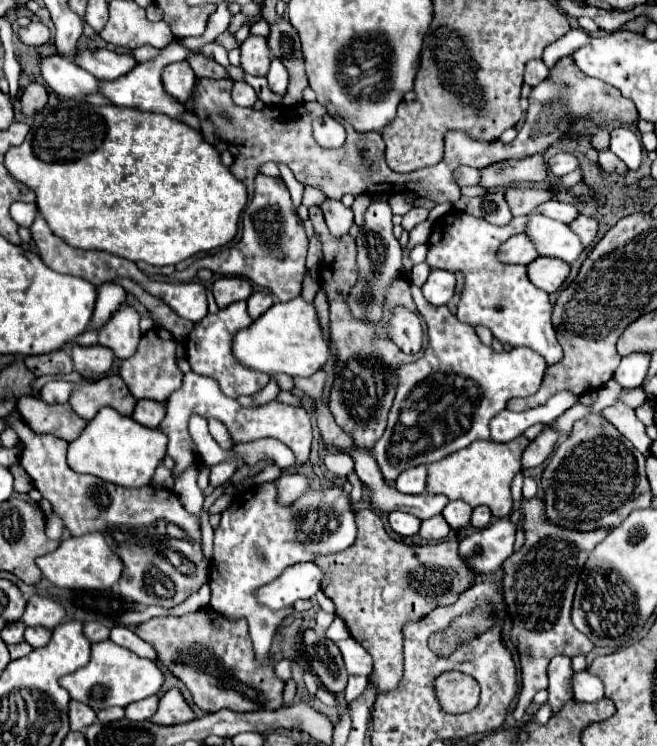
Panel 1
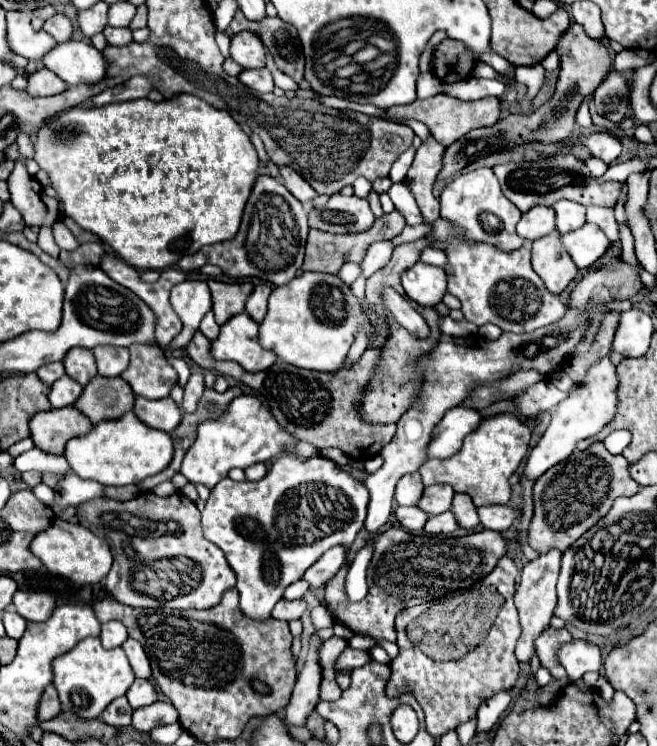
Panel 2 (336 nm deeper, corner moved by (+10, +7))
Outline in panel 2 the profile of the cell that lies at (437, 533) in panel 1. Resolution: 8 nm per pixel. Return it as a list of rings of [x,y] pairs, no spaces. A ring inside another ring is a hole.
[[[445,511],[445,513],[439,513],[439,515],[431,515],[429,521],[425,523],[425,531],[433,533],[433,535],[437,535],[437,533],[449,535],[455,529],[457,529],[457,521],[455,521],[451,511]]]

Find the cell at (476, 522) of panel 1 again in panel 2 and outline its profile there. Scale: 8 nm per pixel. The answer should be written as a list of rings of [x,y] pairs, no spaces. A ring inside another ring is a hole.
[[[487,505],[487,507],[477,507],[479,521],[485,529],[491,531],[505,531],[511,527],[517,509],[511,509],[507,505]]]

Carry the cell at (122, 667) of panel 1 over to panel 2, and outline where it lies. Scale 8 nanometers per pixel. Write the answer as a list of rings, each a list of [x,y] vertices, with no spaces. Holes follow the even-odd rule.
[[[99,637],[79,641],[79,645],[53,661],[53,685],[59,693],[63,711],[71,711],[85,719],[99,719],[103,709],[117,697],[125,695],[133,685],[135,673],[121,647],[103,649]]]

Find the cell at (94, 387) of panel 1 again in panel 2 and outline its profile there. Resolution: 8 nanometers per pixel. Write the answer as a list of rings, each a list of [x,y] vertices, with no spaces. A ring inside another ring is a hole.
[[[97,375],[89,385],[85,385],[75,407],[91,419],[91,423],[101,423],[107,419],[119,419],[121,413],[133,409],[135,395],[121,377],[101,377]]]

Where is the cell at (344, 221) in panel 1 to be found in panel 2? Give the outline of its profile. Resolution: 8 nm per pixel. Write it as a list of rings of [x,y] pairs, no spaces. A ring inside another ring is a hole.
[[[281,167],[281,175],[283,175],[283,179],[285,179],[285,187],[287,187],[301,203],[309,203],[309,201],[313,201],[313,199],[317,197],[317,191],[315,191],[299,173],[295,173],[293,169]]]

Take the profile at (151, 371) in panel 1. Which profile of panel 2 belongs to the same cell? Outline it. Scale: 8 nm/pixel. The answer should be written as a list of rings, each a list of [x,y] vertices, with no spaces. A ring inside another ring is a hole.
[[[131,345],[131,363],[121,377],[131,385],[135,395],[145,399],[169,397],[177,385],[177,373],[167,363],[163,351],[155,345]]]

